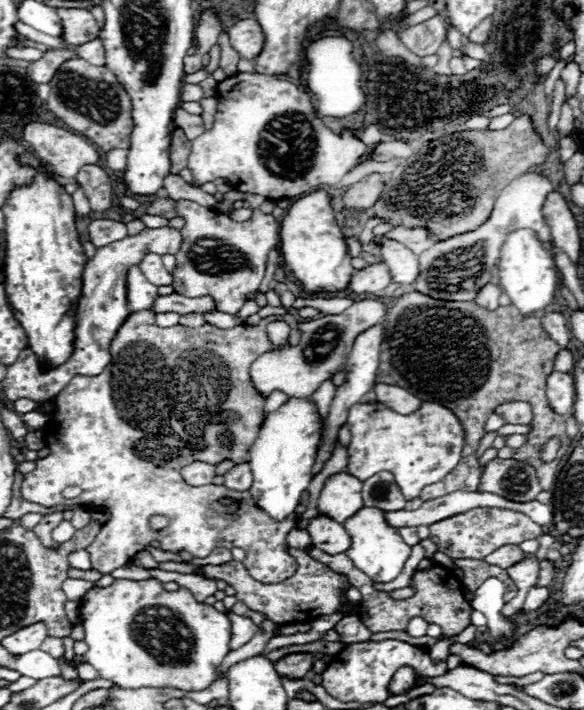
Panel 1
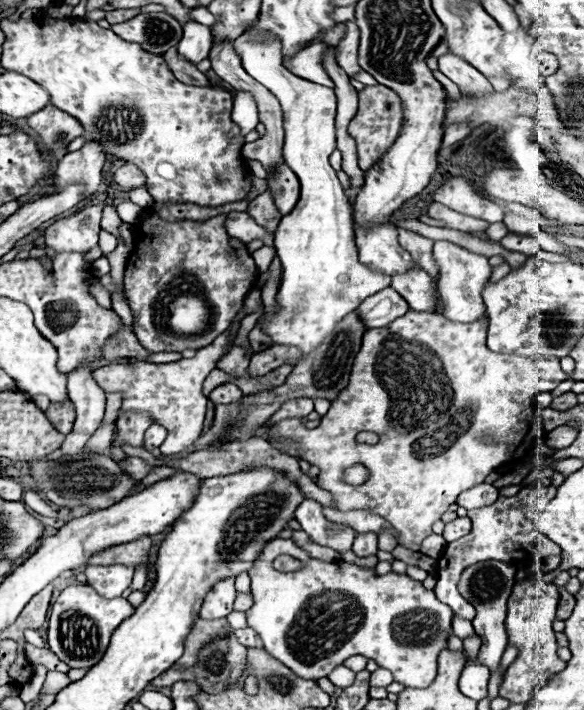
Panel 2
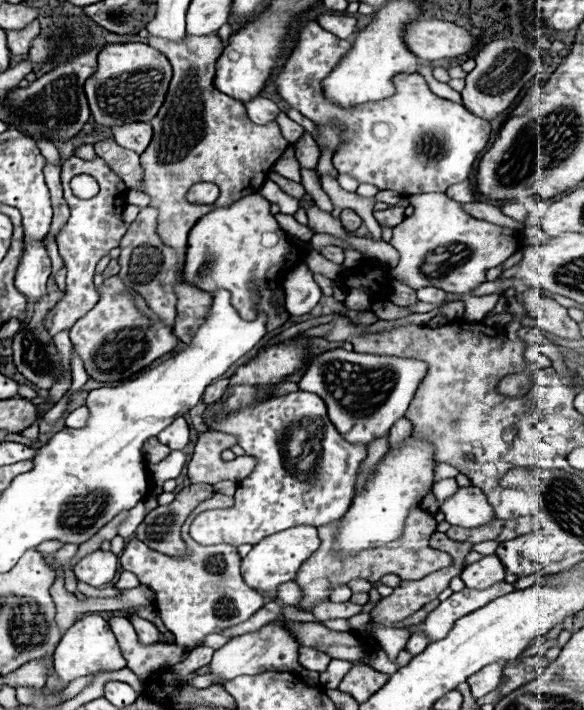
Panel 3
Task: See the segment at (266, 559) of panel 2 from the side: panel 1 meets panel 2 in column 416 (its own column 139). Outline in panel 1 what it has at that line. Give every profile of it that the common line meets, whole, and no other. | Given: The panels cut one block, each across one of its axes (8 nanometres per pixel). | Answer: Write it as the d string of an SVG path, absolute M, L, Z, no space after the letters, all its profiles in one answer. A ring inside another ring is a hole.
M150 578L150 580L138 580L138 582L136 580L116 580L108 588L92 588L92 590L88 590L88 594L84 596L84 600L86 600L86 604L82 606L82 616L84 616L82 618L82 624L84 624L84 632L86 632L84 642L88 644L88 652L84 656L76 656L68 664L78 666L82 662L88 662L88 664L94 666L94 670L100 674L100 678L110 680L112 684L118 684L120 688L142 688L142 686L150 686L150 688L180 688L184 692L190 692L190 690L206 690L214 680L226 676L224 672L218 672L218 666L222 664L224 656L230 652L230 648L228 648L228 642L230 642L230 620L228 620L228 614L226 612L218 612L210 604L198 602L190 590L178 588L176 592L166 592L162 588L162 582L158 582L154 578Z

